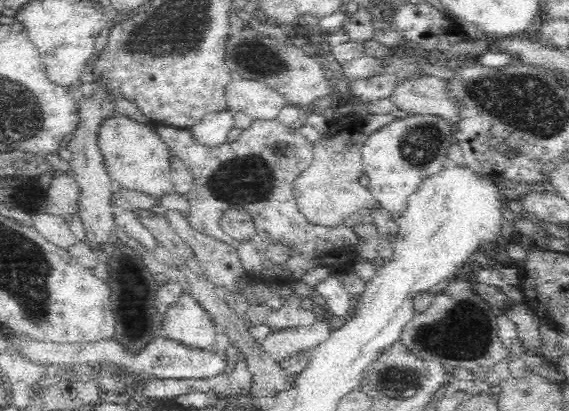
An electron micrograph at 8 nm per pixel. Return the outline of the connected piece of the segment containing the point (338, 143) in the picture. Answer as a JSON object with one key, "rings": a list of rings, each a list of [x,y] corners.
{"rings":[[[345,115],[342,119],[328,117],[329,128],[324,136],[313,143],[310,166],[295,180],[294,196],[300,212],[311,224],[332,228],[355,220],[361,209],[373,210],[376,200],[363,178],[362,146],[369,136],[364,131],[362,117]]]}

